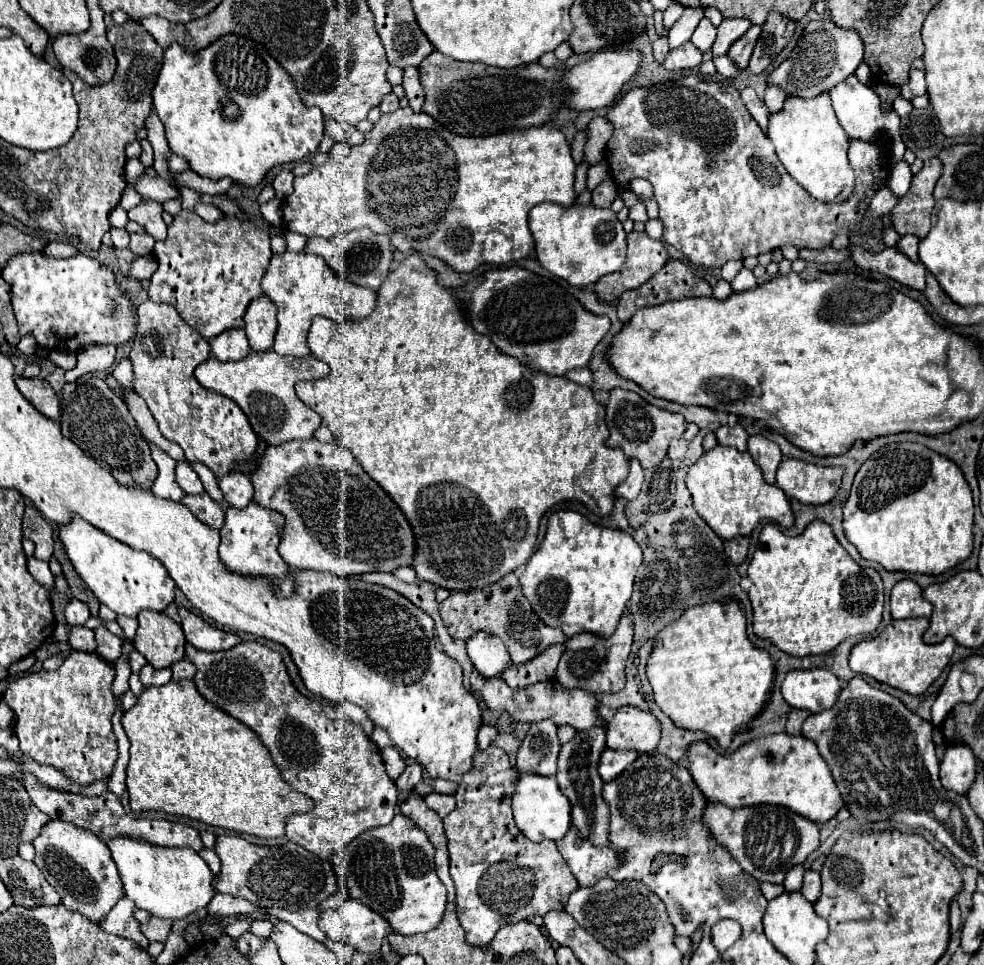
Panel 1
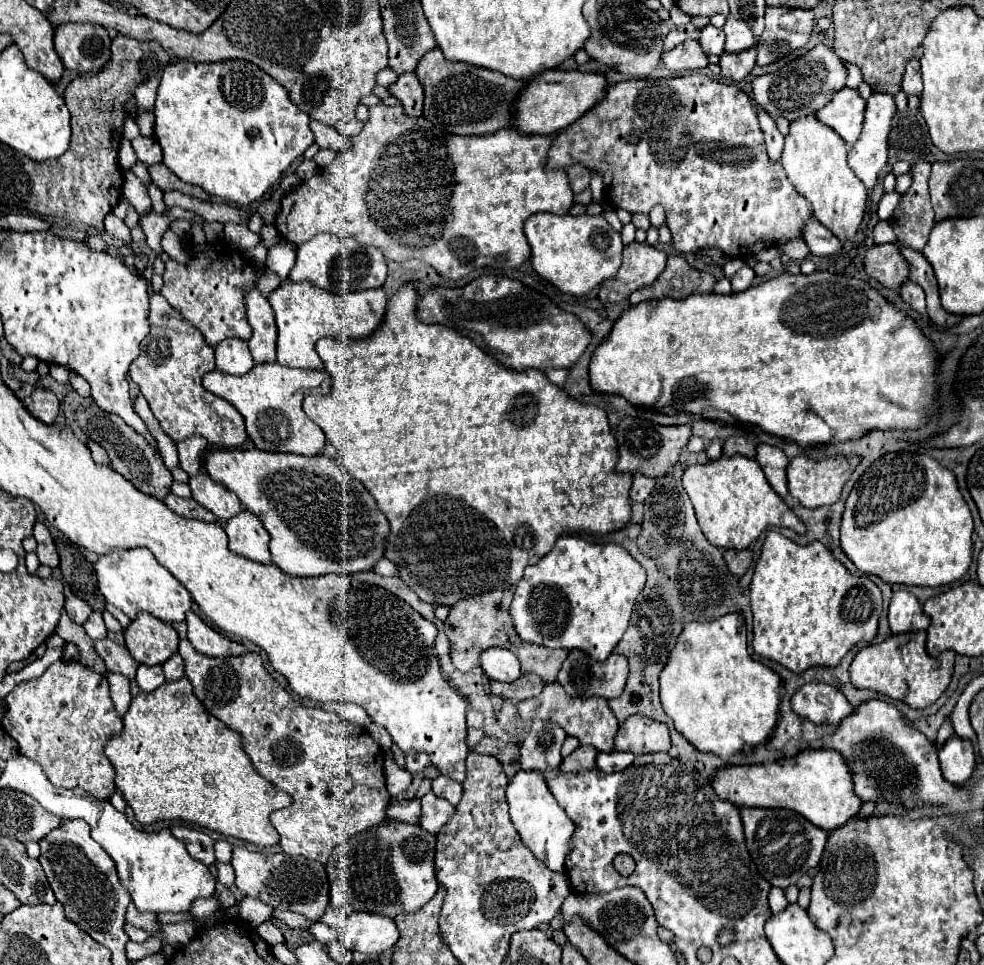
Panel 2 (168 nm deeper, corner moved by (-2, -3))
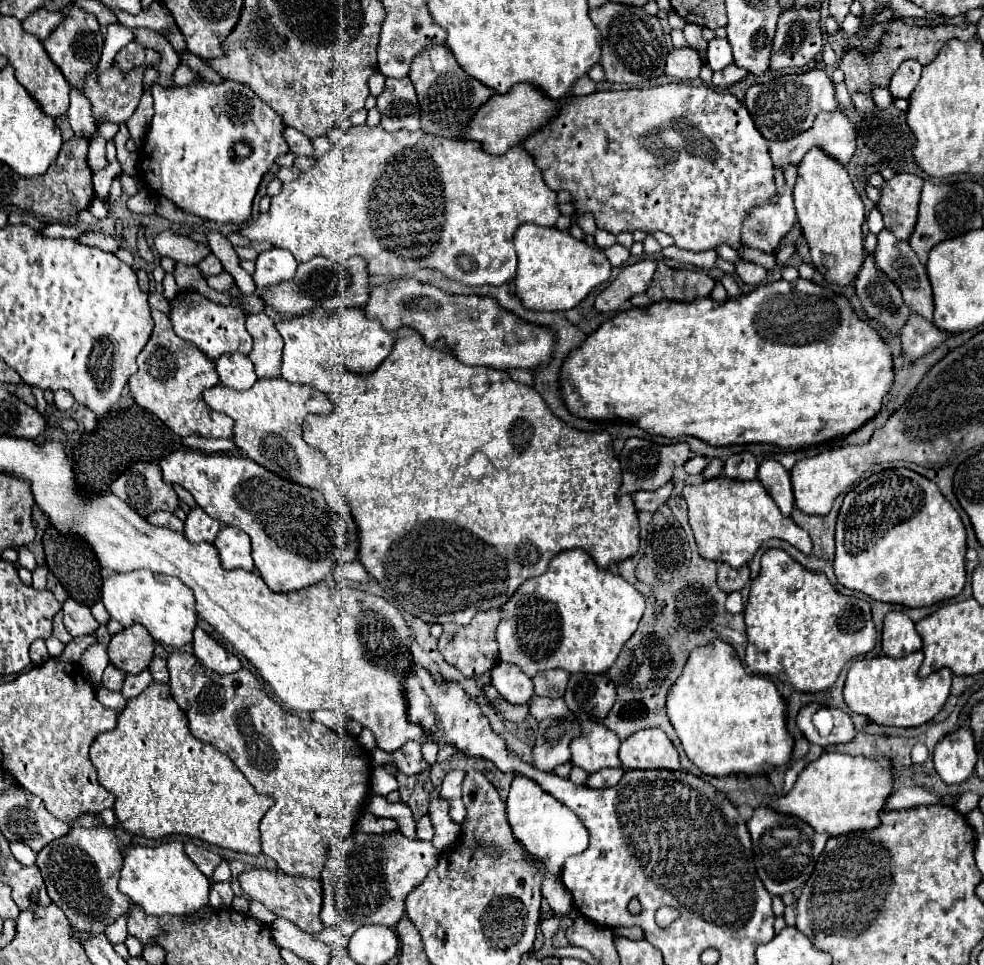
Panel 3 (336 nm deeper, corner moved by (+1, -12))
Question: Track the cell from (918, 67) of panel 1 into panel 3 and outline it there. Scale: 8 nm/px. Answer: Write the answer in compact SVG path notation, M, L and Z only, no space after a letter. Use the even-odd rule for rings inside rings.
M905 60L897 72L893 74L891 78L891 84L889 84L889 92L893 94L893 98L909 98L911 92L915 90L917 82L919 82L919 76L921 76L921 64L917 60Z

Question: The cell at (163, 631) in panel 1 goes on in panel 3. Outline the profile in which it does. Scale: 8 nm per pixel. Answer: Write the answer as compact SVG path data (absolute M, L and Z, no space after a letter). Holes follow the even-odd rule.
M133 624L129 628L123 628L119 634L115 634L109 642L109 660L127 674L139 674L145 668L149 668L153 660L155 640L149 638L145 628L141 624Z

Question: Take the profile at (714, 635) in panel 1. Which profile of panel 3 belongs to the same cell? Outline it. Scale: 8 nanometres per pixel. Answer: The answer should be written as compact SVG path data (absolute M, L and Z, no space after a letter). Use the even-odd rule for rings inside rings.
M711 640L705 646L697 646L669 690L665 712L683 744L687 758L705 774L729 776L729 774L765 774L773 766L783 766L791 758L793 738L785 726L785 700L779 696L773 682L763 676L751 676L745 672L737 652L723 644L723 640Z

